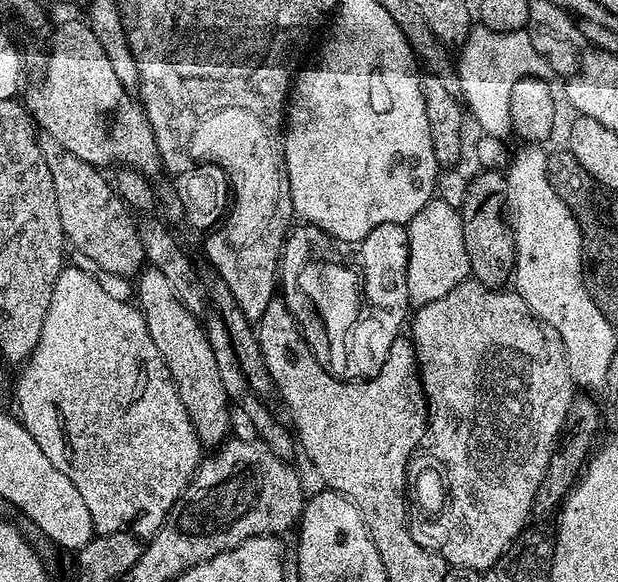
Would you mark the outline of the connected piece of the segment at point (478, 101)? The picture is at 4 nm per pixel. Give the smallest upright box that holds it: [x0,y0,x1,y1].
[456,27,548,138]

